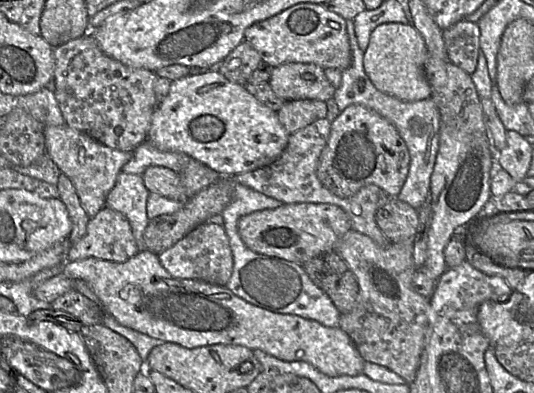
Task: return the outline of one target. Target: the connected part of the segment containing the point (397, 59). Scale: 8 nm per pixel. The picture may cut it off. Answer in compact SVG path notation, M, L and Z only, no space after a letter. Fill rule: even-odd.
M384 23L371 33L364 51L363 67L372 84L381 92L402 101L413 102L430 97L424 63L429 55L425 41L411 23Z

